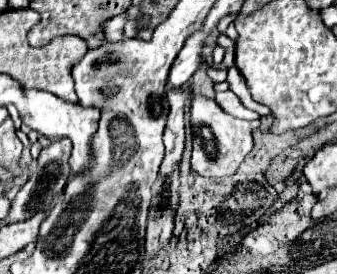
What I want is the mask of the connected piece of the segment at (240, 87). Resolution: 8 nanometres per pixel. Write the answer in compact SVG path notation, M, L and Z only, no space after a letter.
M233 66L228 70L226 82L229 84L229 89L239 97L239 100L247 109L251 109L259 113L259 115L268 115L270 113L269 108L252 99L244 77L242 77L240 71L236 68Z

